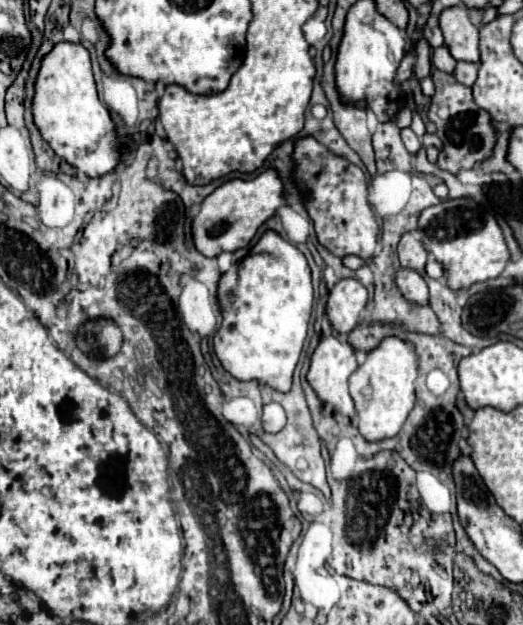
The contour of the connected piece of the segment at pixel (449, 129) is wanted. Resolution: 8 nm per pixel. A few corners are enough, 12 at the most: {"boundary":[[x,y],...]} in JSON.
{"boundary":[[432,73],[428,119],[456,175],[490,159],[496,131],[472,89]]}

